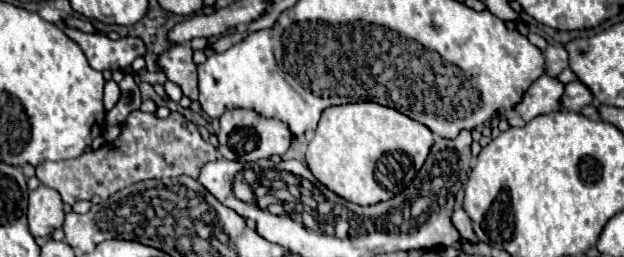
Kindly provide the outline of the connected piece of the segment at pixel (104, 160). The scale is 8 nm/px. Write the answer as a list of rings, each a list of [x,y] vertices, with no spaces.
[[[134,110],[122,122],[122,132],[114,142],[68,162],[40,162],[40,166],[36,166],[36,176],[42,184],[58,190],[66,204],[74,204],[76,200],[90,200],[94,194],[108,198],[130,184],[150,178],[182,174],[198,178],[200,168],[206,162],[216,160],[216,156],[216,148],[204,142],[198,128],[180,112],[170,112],[168,118],[160,120],[154,114]]]

